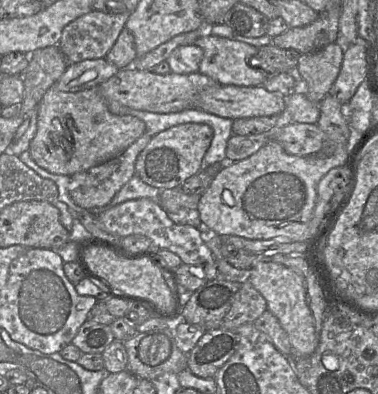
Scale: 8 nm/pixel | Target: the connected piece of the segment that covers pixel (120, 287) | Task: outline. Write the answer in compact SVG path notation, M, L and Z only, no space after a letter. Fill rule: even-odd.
M92 246L85 251L85 262L89 271L107 284L111 295L118 293L128 297L140 297L167 315L176 313L177 304L171 288L167 285L161 270L150 259L126 259L105 248Z

